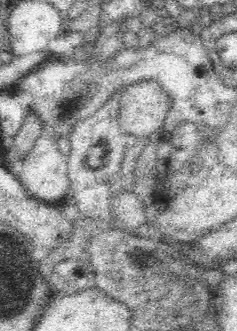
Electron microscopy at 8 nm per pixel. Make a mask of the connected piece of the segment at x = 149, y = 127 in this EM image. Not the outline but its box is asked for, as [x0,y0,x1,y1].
[120,80,174,136]

